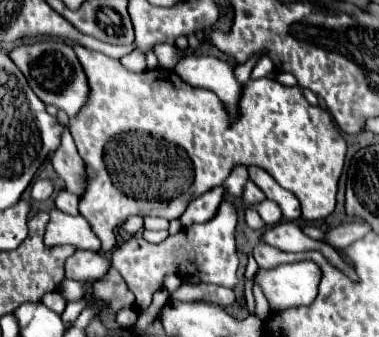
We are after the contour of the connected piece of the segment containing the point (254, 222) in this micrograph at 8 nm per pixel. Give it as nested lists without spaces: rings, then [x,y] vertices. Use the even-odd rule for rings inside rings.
[[[248,208],[245,210],[244,220],[246,220],[246,224],[248,224],[252,230],[260,230],[260,228],[264,228],[264,222],[262,222],[260,214],[254,209]]]

